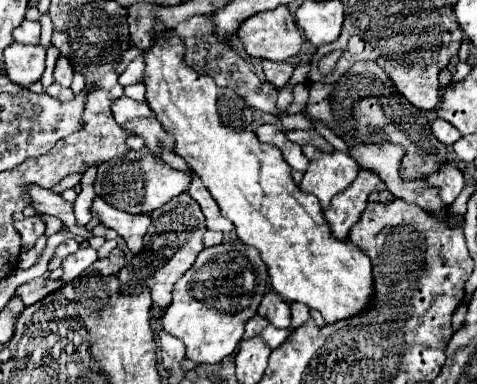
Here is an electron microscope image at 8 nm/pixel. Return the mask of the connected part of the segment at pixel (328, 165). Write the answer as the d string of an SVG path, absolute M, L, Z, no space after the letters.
M304 144L302 150L310 160L310 166L304 172L300 190L314 194L320 200L322 208L328 208L332 196L350 186L356 180L360 168L348 154L338 150L324 152L312 144Z

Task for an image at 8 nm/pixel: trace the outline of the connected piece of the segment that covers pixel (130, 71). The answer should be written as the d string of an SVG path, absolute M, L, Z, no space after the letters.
M138 56L136 60L132 60L132 64L128 64L124 74L118 78L118 82L136 84L136 82L142 82L142 76L144 76L144 56Z

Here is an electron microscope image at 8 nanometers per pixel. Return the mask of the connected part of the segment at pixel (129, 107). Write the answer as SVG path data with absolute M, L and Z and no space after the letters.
M120 96L120 98L112 100L112 114L114 114L116 122L122 126L128 120L142 118L142 116L152 116L152 110L150 110L150 106L146 102L136 102L132 98Z

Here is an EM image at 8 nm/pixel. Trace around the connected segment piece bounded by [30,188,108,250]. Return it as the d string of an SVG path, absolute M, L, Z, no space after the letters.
M32 188L30 190L30 198L32 198L32 206L40 212L40 214L50 214L50 216L58 216L64 226L70 228L70 232L76 236L84 236L88 240L88 244L92 248L100 248L108 236L94 236L86 226L80 226L74 218L74 206L70 202L66 202L62 196L54 194L52 190L44 190L44 188Z

